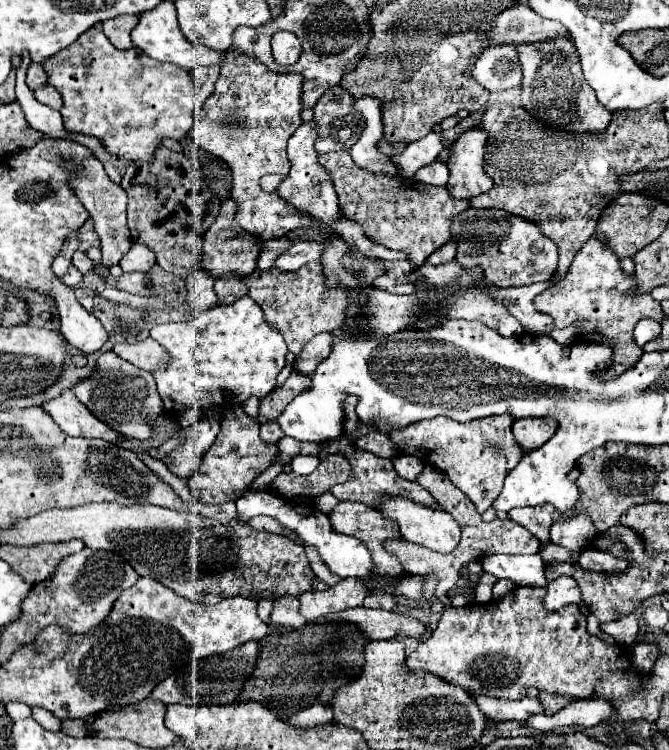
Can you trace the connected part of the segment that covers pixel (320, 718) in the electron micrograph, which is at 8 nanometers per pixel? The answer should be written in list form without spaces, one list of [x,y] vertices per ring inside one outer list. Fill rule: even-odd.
[[[316,703],[312,707],[306,707],[306,709],[300,709],[298,713],[294,713],[288,719],[288,725],[296,727],[298,731],[304,731],[304,729],[324,725],[324,723],[330,723],[330,721],[332,721],[332,707],[322,707],[322,705]]]

